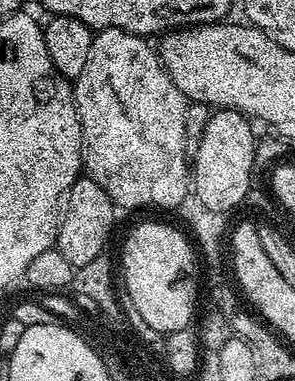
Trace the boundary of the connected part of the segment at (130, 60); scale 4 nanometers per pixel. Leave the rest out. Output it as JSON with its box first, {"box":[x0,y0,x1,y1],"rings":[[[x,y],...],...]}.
{"box":[72,28,192,210],"rings":[[[108,28],[107,30],[99,30],[94,35],[92,40],[92,52],[88,52],[88,64],[84,64],[84,72],[80,72],[78,78],[73,79],[72,82],[72,109],[78,114],[78,119],[82,125],[82,152],[84,155],[84,170],[89,177],[96,180],[96,184],[100,184],[100,188],[104,188],[104,192],[108,192],[108,196],[114,201],[115,207],[121,208],[122,206],[126,210],[138,210],[141,206],[173,206],[173,208],[178,208],[181,202],[184,200],[186,195],[189,195],[192,190],[192,166],[188,161],[188,155],[185,150],[185,120],[184,112],[186,111],[187,99],[180,92],[180,88],[176,88],[176,84],[172,84],[172,80],[168,76],[168,72],[162,66],[162,59],[160,57],[159,51],[154,50],[149,46],[147,39],[141,34],[130,34],[127,30],[121,30],[120,28]]]}

